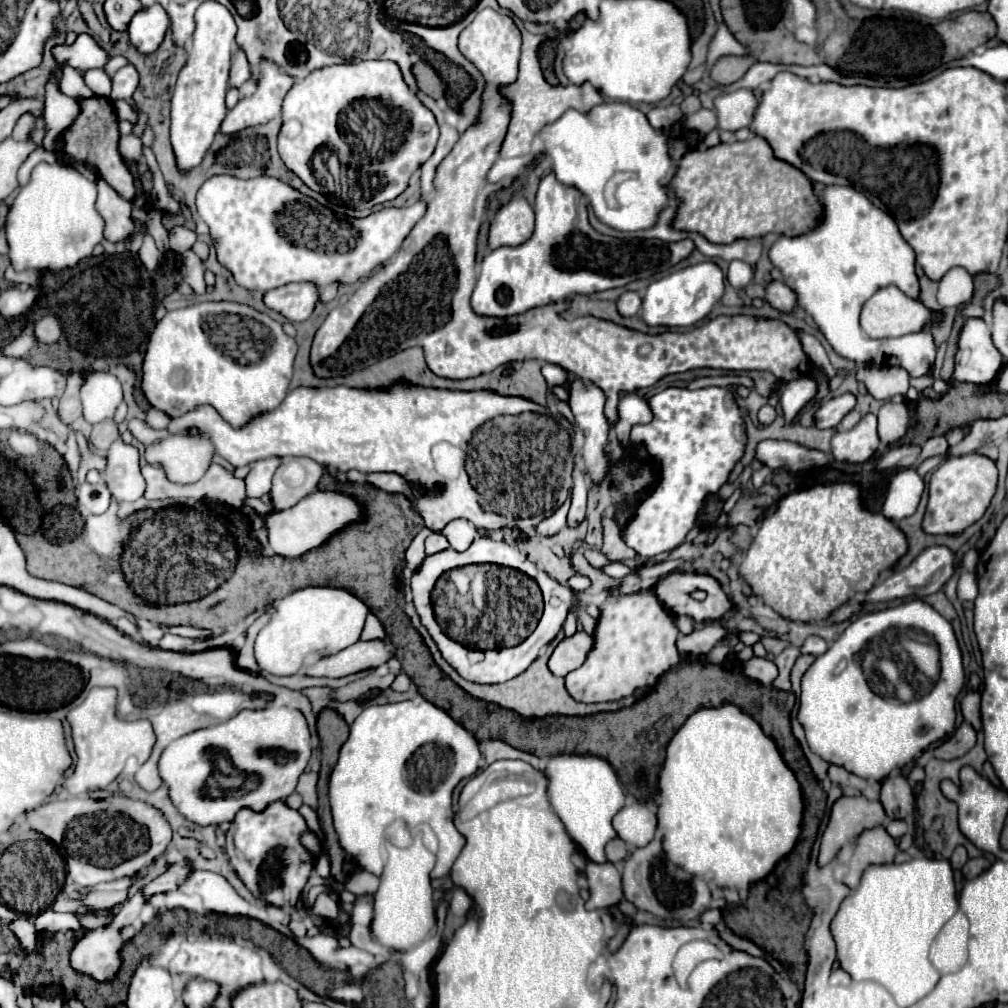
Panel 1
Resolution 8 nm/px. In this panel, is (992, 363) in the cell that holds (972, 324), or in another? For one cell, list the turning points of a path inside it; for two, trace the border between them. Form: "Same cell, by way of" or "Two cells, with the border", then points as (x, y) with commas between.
Same cell, by way of (983, 345)

